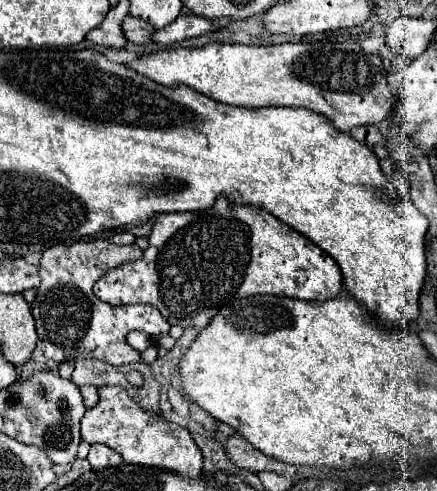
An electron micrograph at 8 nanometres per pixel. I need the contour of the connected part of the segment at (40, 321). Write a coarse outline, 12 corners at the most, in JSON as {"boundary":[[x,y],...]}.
{"boundary":[[104,239],[42,253],[32,303],[44,355],[138,363],[132,329],[160,339],[152,305],[112,307],[92,293],[138,245]]}

